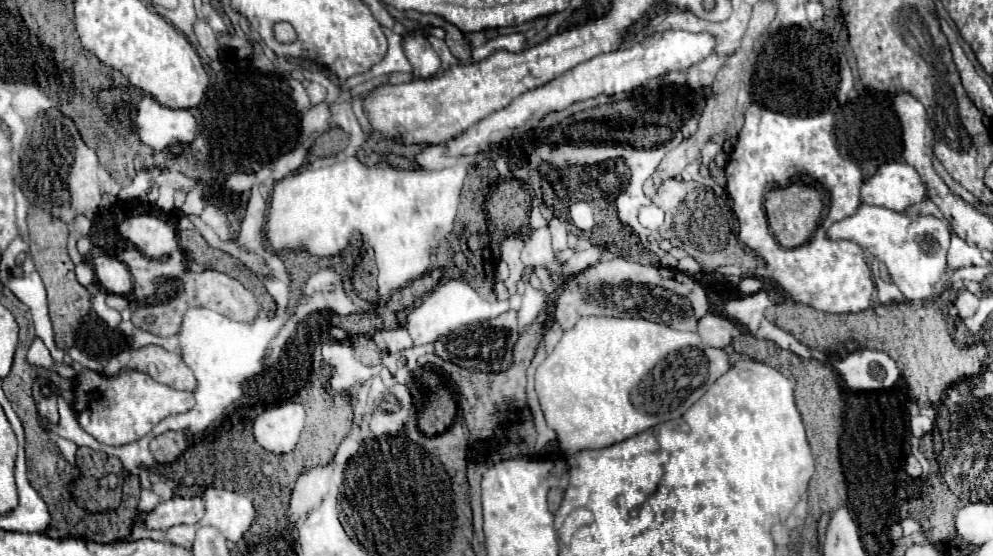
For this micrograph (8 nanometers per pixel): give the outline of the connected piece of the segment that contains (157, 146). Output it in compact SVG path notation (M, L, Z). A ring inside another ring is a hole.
M143 96L133 118L139 140L155 152L163 152L169 142L193 142L197 134L197 120L191 110L173 110L161 106L151 96Z

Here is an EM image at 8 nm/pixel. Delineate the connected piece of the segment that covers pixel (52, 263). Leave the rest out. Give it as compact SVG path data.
M35 204L29 208L27 216L29 224L29 244L31 244L31 256L35 262L37 272L43 278L43 284L47 288L47 300L49 300L49 316L55 330L55 342L59 348L73 346L73 334L77 330L79 320L89 312L91 308L91 296L89 292L77 282L75 278L75 264L71 262L67 254L67 236L69 228L63 220L55 218L49 210L43 210Z

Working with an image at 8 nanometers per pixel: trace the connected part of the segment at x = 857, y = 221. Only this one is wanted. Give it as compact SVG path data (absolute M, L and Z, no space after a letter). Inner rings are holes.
M861 204L857 214L835 222L827 230L827 236L837 240L851 240L869 250L879 262L887 266L893 282L911 302L929 298L933 294L935 282L947 272L947 250L951 234L947 226L935 216L919 216L907 220L907 216L901 212Z

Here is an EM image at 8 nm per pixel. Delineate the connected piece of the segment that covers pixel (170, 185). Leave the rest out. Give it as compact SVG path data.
M155 168L155 186L159 188L157 206L165 212L171 212L175 208L175 192L189 192L195 186L195 180L179 170Z

